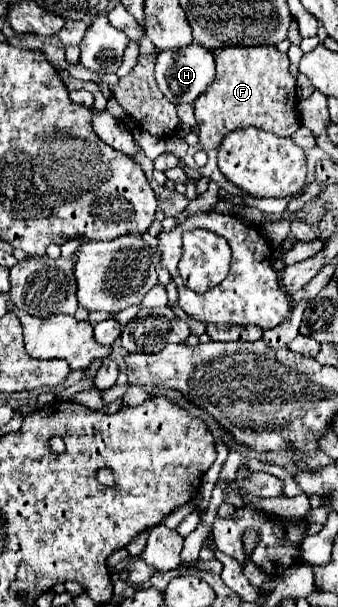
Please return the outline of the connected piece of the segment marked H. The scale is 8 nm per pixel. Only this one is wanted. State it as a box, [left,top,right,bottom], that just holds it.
[155,44,215,104]

